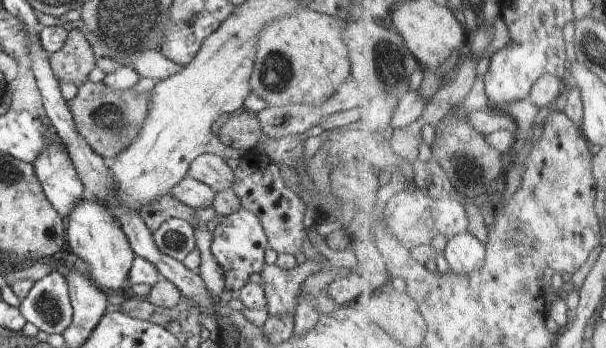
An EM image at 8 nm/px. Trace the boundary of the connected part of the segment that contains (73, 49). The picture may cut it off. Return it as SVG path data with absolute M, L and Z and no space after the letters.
M71 28L63 48L50 54L50 67L59 84L71 83L78 87L88 80L98 58L85 39L82 30Z

